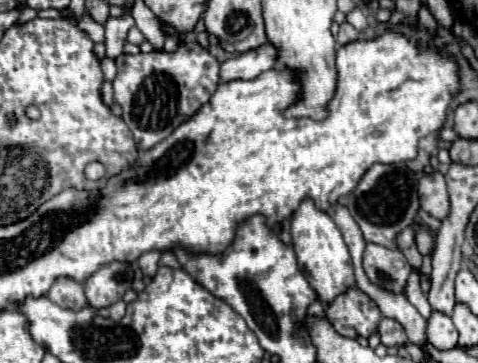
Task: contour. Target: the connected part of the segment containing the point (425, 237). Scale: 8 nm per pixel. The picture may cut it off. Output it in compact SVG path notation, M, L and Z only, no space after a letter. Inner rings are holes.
M420 225L420 227L418 227L418 231L416 231L416 243L418 243L418 249L420 249L420 253L422 253L422 255L432 253L434 239L432 239L430 231L428 231L424 225Z

